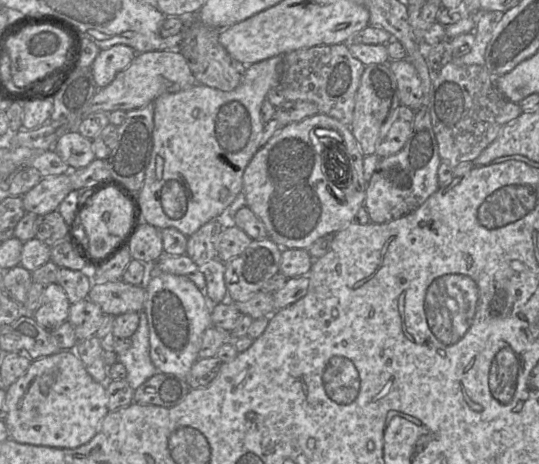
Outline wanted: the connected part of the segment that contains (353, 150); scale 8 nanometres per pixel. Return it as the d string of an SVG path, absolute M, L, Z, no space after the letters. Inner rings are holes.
M318 113L316 115L307 117L301 121L289 123L288 125L284 126L278 133L273 135L267 141L267 143L256 152L255 155L250 160L250 162L248 163L248 165L246 166L243 173L243 188L242 188L242 192L246 199L246 206L248 206L253 211L253 213L262 221L267 230L268 237L282 249L289 249L289 248L306 249L319 237L322 237L330 233L335 234L336 232L344 229L351 222L353 222L358 210L362 206L364 206L368 182L364 178L363 159L364 155L362 154L358 146L358 142L355 139L351 131L351 128L349 126L342 124L335 118L332 118L322 113ZM322 138L334 139L336 141L335 143L339 145L341 153L336 154L333 152L331 147L327 148L326 145L323 145ZM334 162L337 162L337 164L339 165L347 163L348 169L350 168L351 172L349 170L349 172L345 174L347 177L346 180L345 177L343 178L342 169L336 166Z

